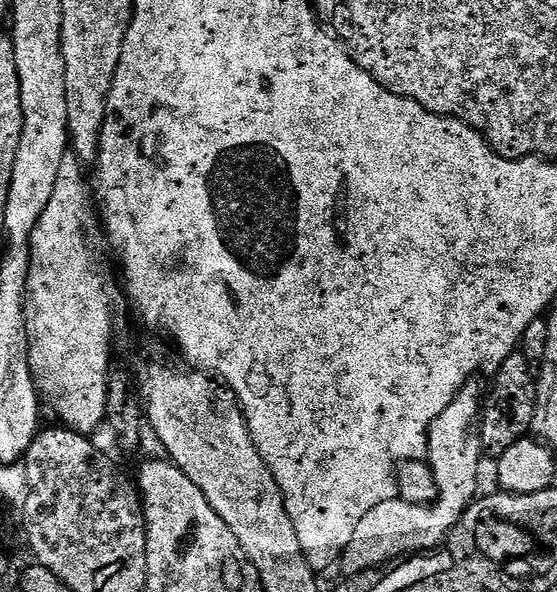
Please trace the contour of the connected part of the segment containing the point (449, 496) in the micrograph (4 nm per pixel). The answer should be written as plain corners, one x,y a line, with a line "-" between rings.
469,382
455,395
453,402
445,408
442,414
431,423
431,429
427,435
427,455
439,487
438,500
431,504
414,504
396,498
389,502
381,502
381,506
373,506
373,510
369,510
369,514
365,514
365,518
361,518
361,522
357,525
357,530
353,534
353,539
349,541
349,546
345,546
343,551
341,565
343,564
347,574
369,572
378,569
380,567
378,564
383,564
386,560
395,562
408,554
423,554
442,545
443,541
447,539
447,535
455,529
457,522
480,491
478,488
481,436
477,431
480,420
481,396
479,400
479,388
475,385
475,382

